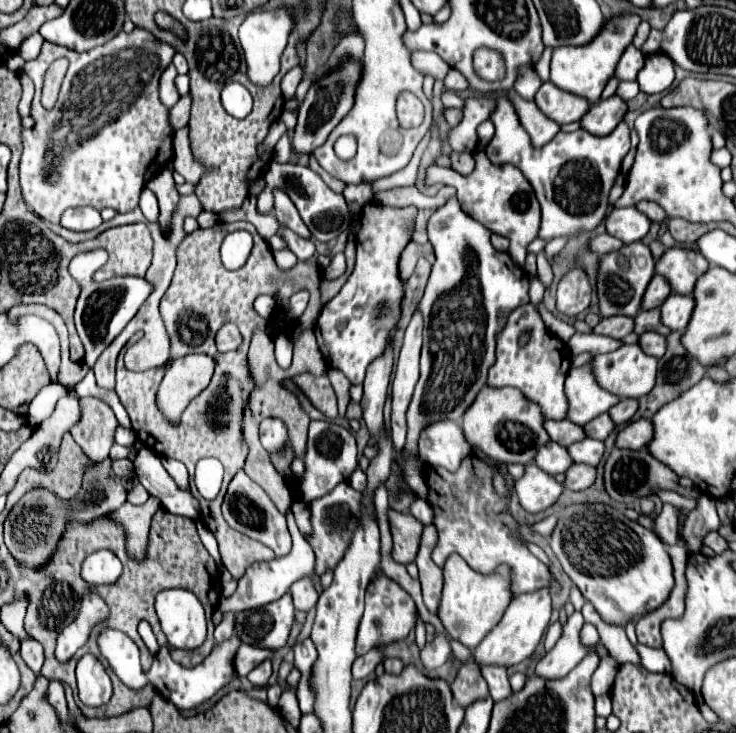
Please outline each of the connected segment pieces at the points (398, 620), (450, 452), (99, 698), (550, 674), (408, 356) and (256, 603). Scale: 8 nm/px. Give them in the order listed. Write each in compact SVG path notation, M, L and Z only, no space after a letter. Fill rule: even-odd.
M378 572L366 590L366 610L358 628L356 654L360 656L370 652L374 646L388 646L404 640L408 632L414 628L414 622L416 622L416 604L410 598L410 594L402 590L394 580Z
M438 420L434 424L428 424L418 438L420 458L450 472L458 470L460 460L470 454L470 446L462 434L464 432L460 424L452 420Z
M84 654L78 662L78 680L80 680L80 700L84 704L106 704L112 696L112 682L104 664L92 656Z
M574 612L568 622L562 628L562 636L556 642L556 646L546 652L538 664L536 664L536 674L544 678L562 678L566 676L584 656L590 652L596 652L602 658L608 656L608 650L598 642L594 646L584 646L580 642L580 630L584 626L584 618L580 612Z
M414 312L406 334L404 344L398 356L396 374L392 382L392 442L394 448L400 450L406 444L406 410L412 400L412 392L416 386L416 380L420 376L418 372L418 360L420 360L420 332L422 332L422 320L420 312Z
M288 508L288 530L294 534L294 546L290 550L288 556L284 558L274 558L270 562L256 562L252 564L244 576L238 580L238 588L230 598L222 598L218 604L220 612L240 612L240 610L252 610L252 608L260 608L266 606L268 602L274 602L278 598L282 598L286 592L290 592L290 586L302 578L310 578L314 574L314 556L312 556L312 548L310 544L304 540L304 536L300 534L294 514Z

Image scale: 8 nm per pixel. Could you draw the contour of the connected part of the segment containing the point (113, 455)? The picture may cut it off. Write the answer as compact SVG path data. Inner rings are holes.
M114 443L112 448L110 449L109 458L110 459L122 459L122 458L128 458L129 460L134 460L136 457L136 447L133 445L132 447L124 447L117 443Z

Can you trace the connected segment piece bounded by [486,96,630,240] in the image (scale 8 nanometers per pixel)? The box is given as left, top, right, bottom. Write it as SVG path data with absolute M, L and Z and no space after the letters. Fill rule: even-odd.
M498 98L498 108L490 120L496 126L496 134L486 146L486 154L496 166L512 164L520 168L532 184L542 210L538 238L552 240L556 236L576 236L580 230L594 230L604 220L610 206L608 192L620 172L622 158L630 150L630 128L626 122L620 122L606 136L594 136L584 130L558 132L548 144L534 148L508 98Z

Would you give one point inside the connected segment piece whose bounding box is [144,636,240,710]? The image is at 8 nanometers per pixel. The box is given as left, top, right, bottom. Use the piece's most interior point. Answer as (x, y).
(186, 688)

